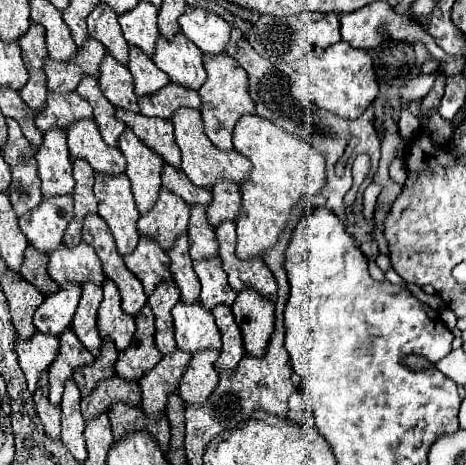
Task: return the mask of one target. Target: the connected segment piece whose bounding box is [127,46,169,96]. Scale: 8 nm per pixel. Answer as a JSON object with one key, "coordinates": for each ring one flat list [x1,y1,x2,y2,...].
{"coordinates":[[129,48,129,72,133,74,135,82,135,94,137,96,149,96,161,90,169,84,169,76,161,72,149,56,145,56,139,48]]}

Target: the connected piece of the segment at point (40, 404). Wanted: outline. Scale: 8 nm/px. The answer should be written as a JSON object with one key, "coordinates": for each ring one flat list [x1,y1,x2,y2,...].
{"coordinates":[[43,376,39,380,39,388,37,392,33,394,35,398,35,406,37,406,37,414,41,418,41,424,43,424,43,430,49,438,53,440,59,440,61,436,61,408,59,406,53,406,49,402,49,384,47,384,47,376]]}

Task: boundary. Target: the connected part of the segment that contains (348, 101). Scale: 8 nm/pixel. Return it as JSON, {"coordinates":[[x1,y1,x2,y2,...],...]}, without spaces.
{"coordinates":[[345,42,329,46,317,58,307,60,299,72,303,98,341,118,359,118,379,92,373,58,365,50,355,50]]}

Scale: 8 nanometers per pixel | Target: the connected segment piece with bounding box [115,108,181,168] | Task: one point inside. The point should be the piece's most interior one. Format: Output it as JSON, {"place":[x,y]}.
{"place":[158,134]}

